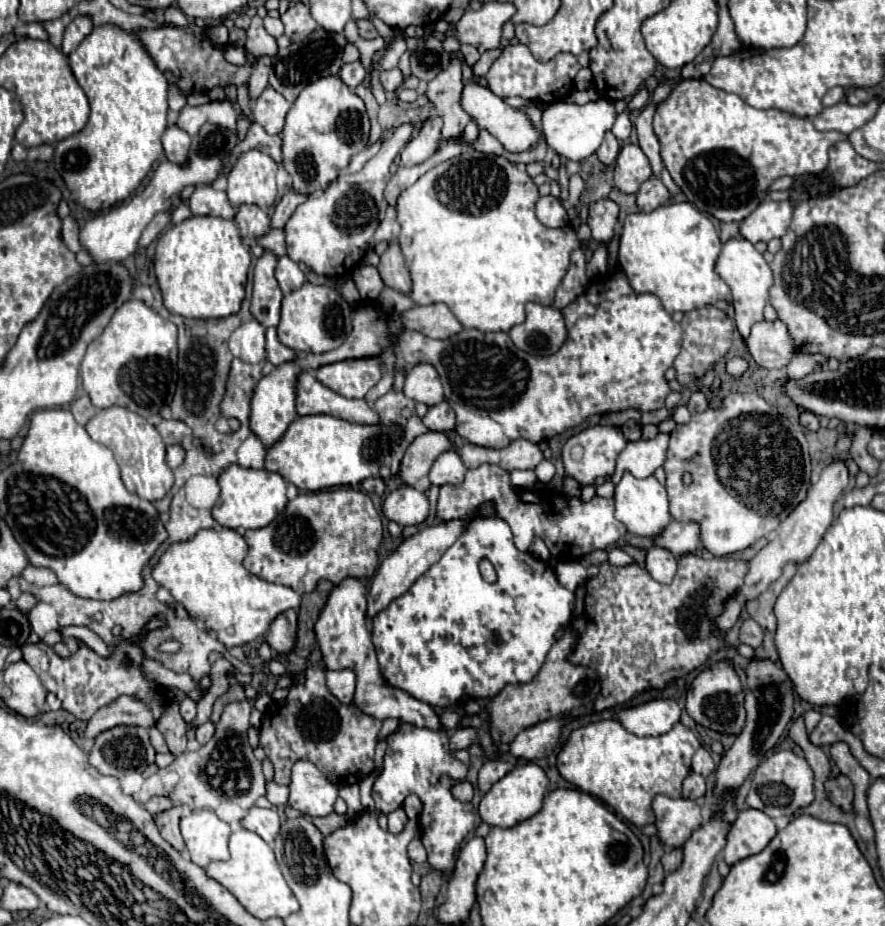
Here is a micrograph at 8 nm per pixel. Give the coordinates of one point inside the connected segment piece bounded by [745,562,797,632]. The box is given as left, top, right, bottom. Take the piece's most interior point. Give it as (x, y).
(760, 609)

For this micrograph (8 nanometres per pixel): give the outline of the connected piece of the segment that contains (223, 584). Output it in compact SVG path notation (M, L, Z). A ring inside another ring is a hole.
M199 530L195 538L171 544L153 566L151 576L159 586L171 592L175 602L181 604L191 618L203 620L221 644L227 648L243 646L265 636L271 620L275 620L279 612L299 608L301 604L301 596L293 588L265 582L247 572L241 564L245 556L247 542L237 530Z

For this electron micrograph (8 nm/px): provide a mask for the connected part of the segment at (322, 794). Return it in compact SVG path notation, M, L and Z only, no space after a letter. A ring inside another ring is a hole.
M309 760L293 764L289 782L289 806L309 816L327 816L333 812L337 800L337 786L331 784L319 768Z

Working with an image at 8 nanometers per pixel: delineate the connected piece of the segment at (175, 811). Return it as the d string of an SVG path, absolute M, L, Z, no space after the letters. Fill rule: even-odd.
M173 806L169 810L163 810L155 814L155 824L161 832L161 836L179 852L185 850L185 842L179 832L179 820L181 820L181 806Z

